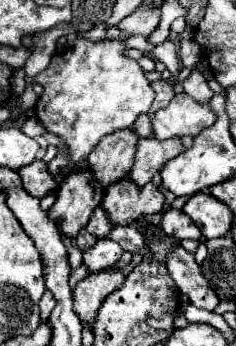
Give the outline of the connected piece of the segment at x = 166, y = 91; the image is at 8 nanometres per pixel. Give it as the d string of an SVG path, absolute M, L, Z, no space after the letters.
M155 80L155 82L151 82L151 86L155 90L155 100L153 100L153 106L149 110L149 118L153 116L155 110L165 108L169 104L169 100L175 96L173 94L173 86L169 82L165 82L165 80Z

